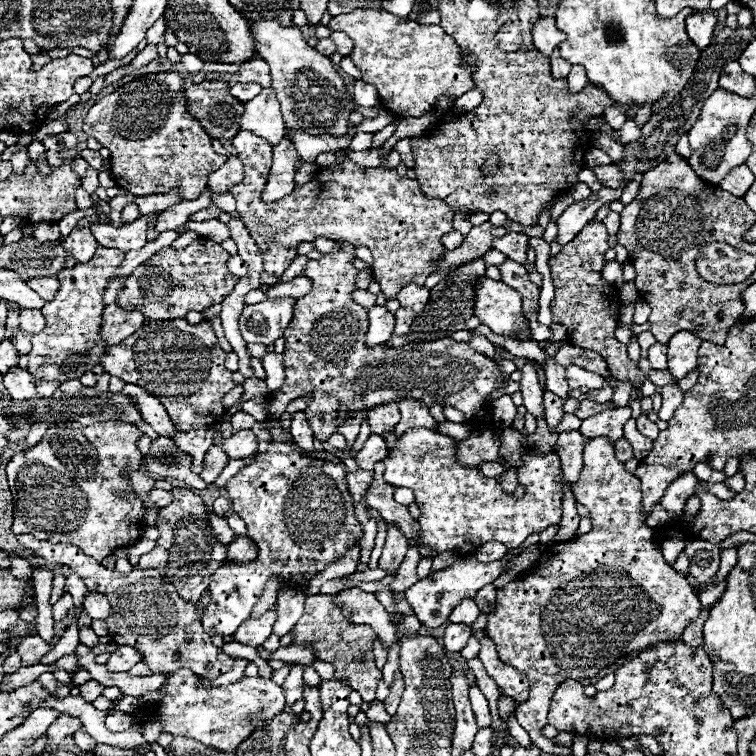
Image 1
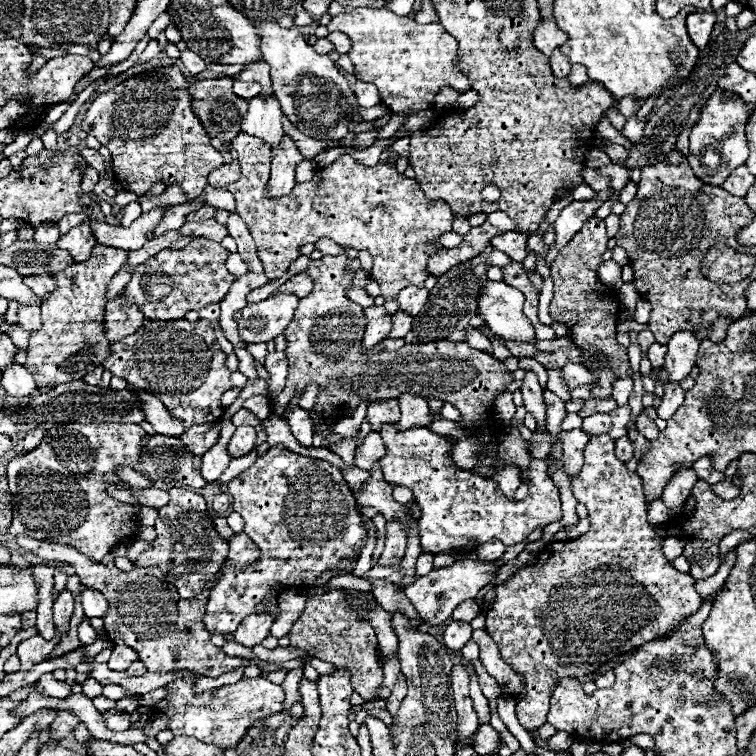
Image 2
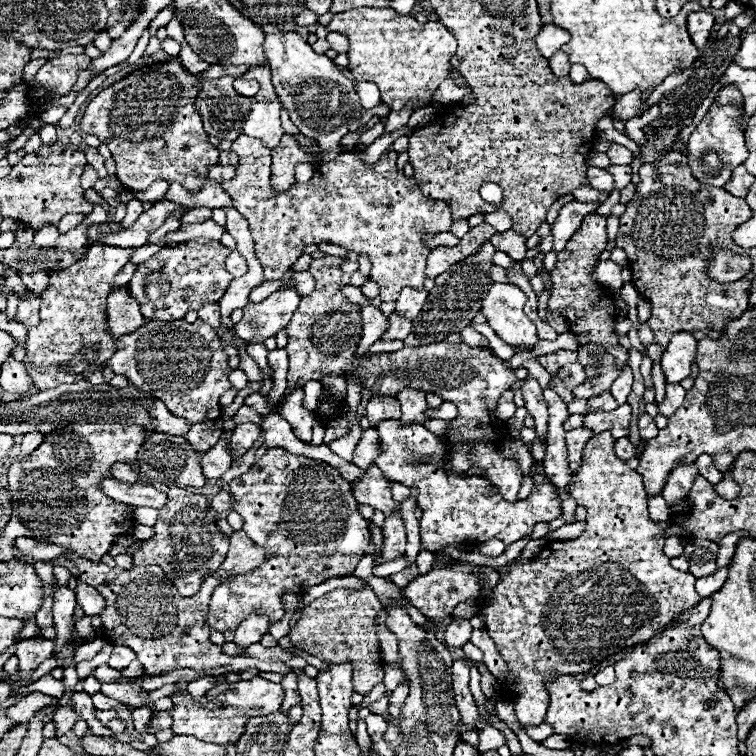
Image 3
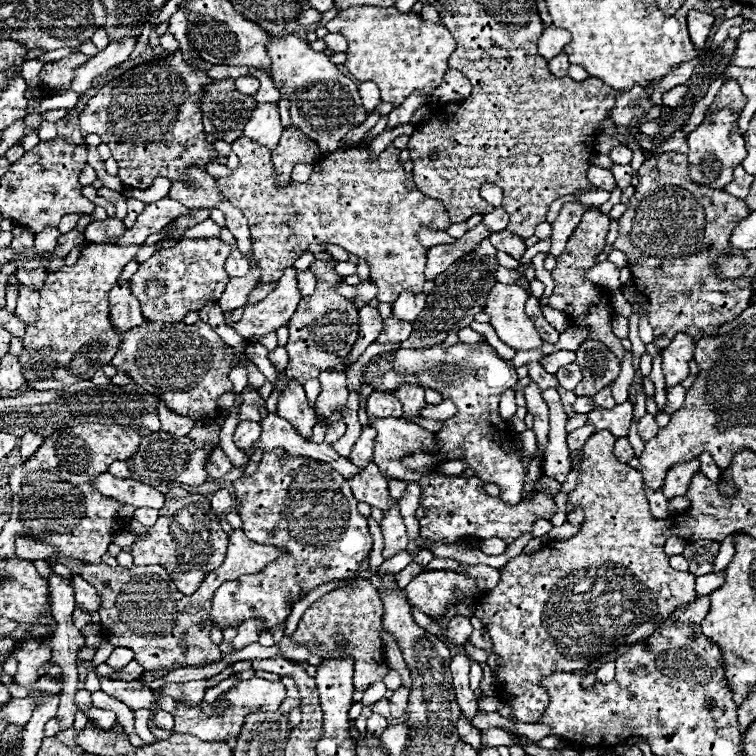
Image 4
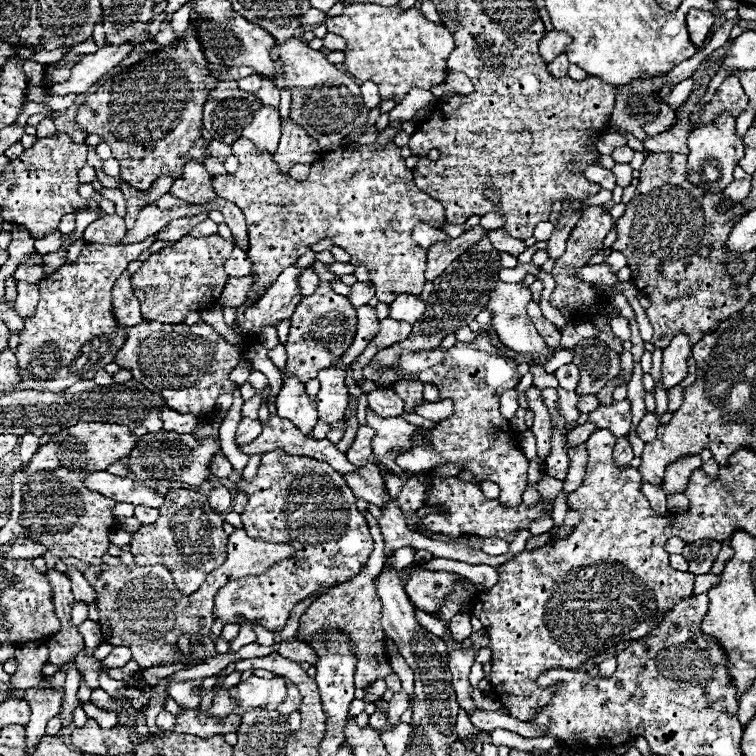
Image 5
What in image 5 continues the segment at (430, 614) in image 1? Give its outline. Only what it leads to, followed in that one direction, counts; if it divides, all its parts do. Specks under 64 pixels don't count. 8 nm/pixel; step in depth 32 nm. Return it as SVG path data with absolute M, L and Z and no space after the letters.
M418 566L418 568L410 570L408 582L406 582L406 592L418 610L422 610L426 614L434 614L440 600L444 600L444 596L448 596L448 592L452 592L452 584L458 578L460 576L452 574L452 572L432 572L432 570Z

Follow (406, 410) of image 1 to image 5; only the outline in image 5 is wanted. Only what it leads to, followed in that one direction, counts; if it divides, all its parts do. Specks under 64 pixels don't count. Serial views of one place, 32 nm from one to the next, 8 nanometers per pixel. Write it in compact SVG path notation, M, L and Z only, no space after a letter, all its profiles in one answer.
M400 380L394 384L396 392L400 392L402 400L404 400L404 410L412 412L412 408L422 400L422 390L424 386L420 384L420 380Z

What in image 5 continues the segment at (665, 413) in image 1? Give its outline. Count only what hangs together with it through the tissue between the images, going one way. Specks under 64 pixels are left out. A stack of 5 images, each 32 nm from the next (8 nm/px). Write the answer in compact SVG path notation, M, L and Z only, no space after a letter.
M674 386L668 390L668 398L670 398L670 406L668 406L668 412L676 412L682 404L682 388L680 386Z

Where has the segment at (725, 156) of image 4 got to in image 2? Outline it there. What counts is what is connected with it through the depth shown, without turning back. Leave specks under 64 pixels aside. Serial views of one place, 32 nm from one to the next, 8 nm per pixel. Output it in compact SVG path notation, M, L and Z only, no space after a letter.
M716 90L712 98L708 100L708 106L702 114L702 118L696 122L696 126L690 132L690 156L688 162L694 170L694 174L704 182L712 186L722 186L730 172L744 164L750 150L746 146L744 136L744 124L748 120L748 106L744 100L724 100L722 90Z

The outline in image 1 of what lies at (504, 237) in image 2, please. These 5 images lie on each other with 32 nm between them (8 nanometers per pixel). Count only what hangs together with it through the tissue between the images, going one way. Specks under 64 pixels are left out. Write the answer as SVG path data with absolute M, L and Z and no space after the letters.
M508 232L506 236L494 238L492 248L500 250L502 254L506 254L510 260L524 264L526 262L526 248L528 248L528 236L520 234L520 232Z

